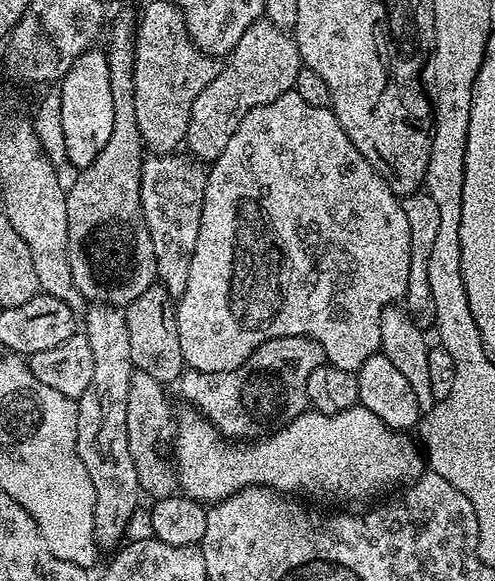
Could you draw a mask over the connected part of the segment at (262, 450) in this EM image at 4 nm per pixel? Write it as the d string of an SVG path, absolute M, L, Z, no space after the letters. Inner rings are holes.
M360 405L335 414L301 414L257 440L225 438L201 414L189 413L181 415L177 423L173 450L178 457L176 473L181 489L199 503L222 502L249 486L269 486L302 500L315 498L358 508L409 486L424 472L423 455L416 442L414 447L411 435L390 430L380 416L372 416Z

